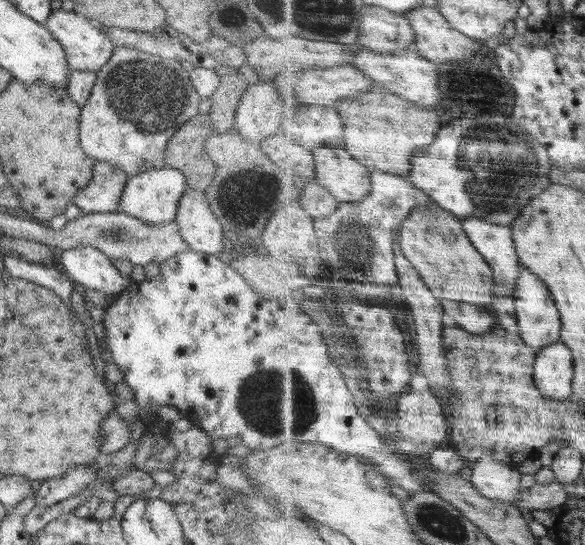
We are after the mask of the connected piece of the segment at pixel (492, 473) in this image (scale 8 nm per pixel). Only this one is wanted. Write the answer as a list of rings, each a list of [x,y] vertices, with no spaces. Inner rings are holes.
[[[489,456],[472,464],[471,468],[471,481],[483,495],[510,503],[521,500],[523,474],[519,472],[518,467]]]

